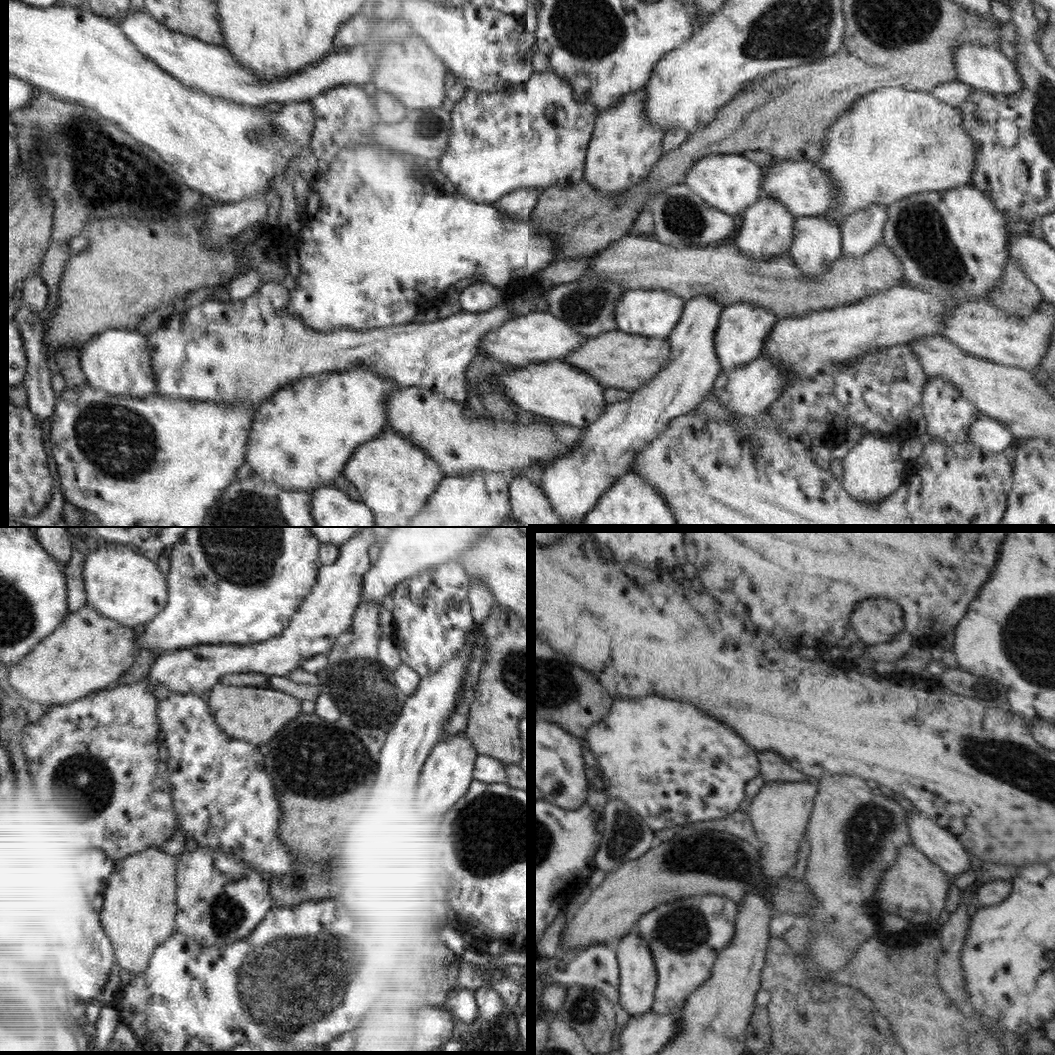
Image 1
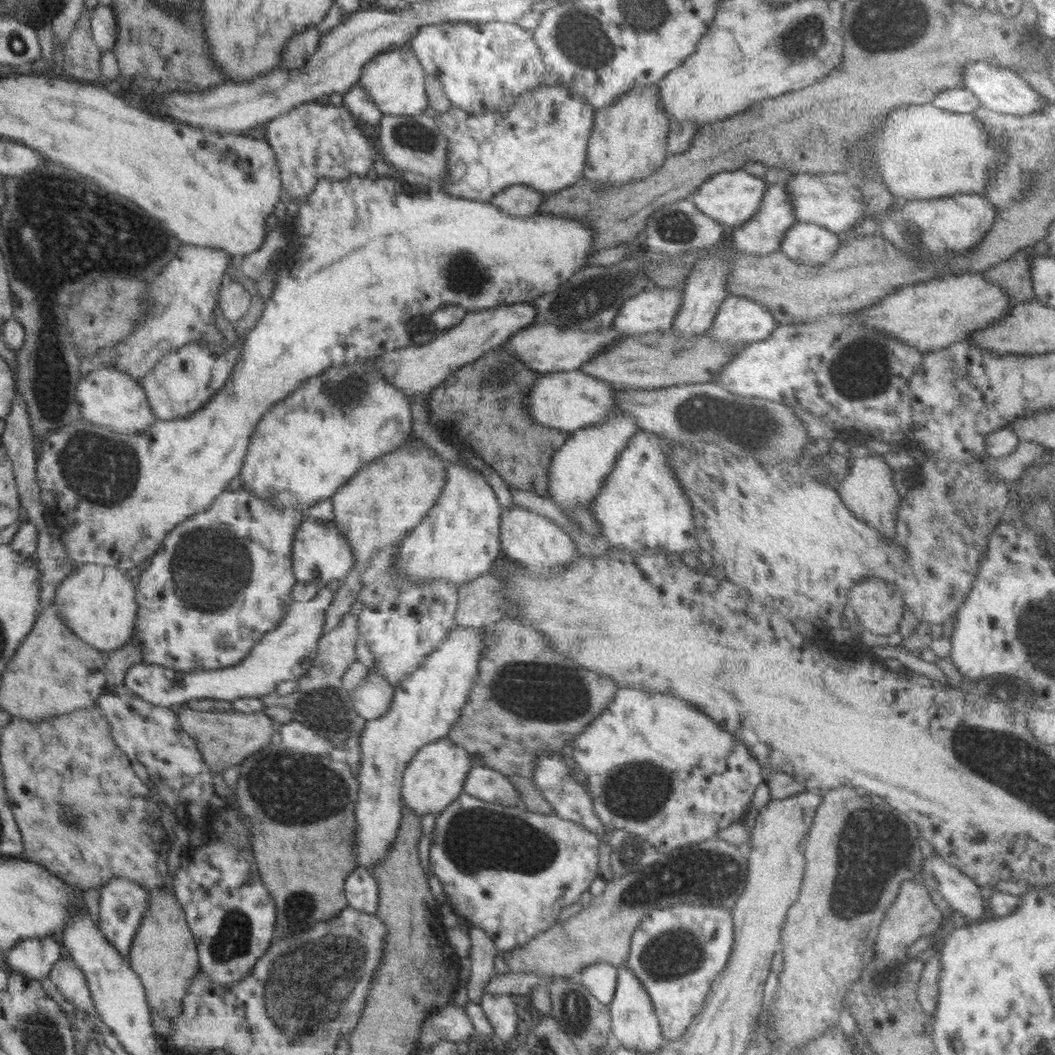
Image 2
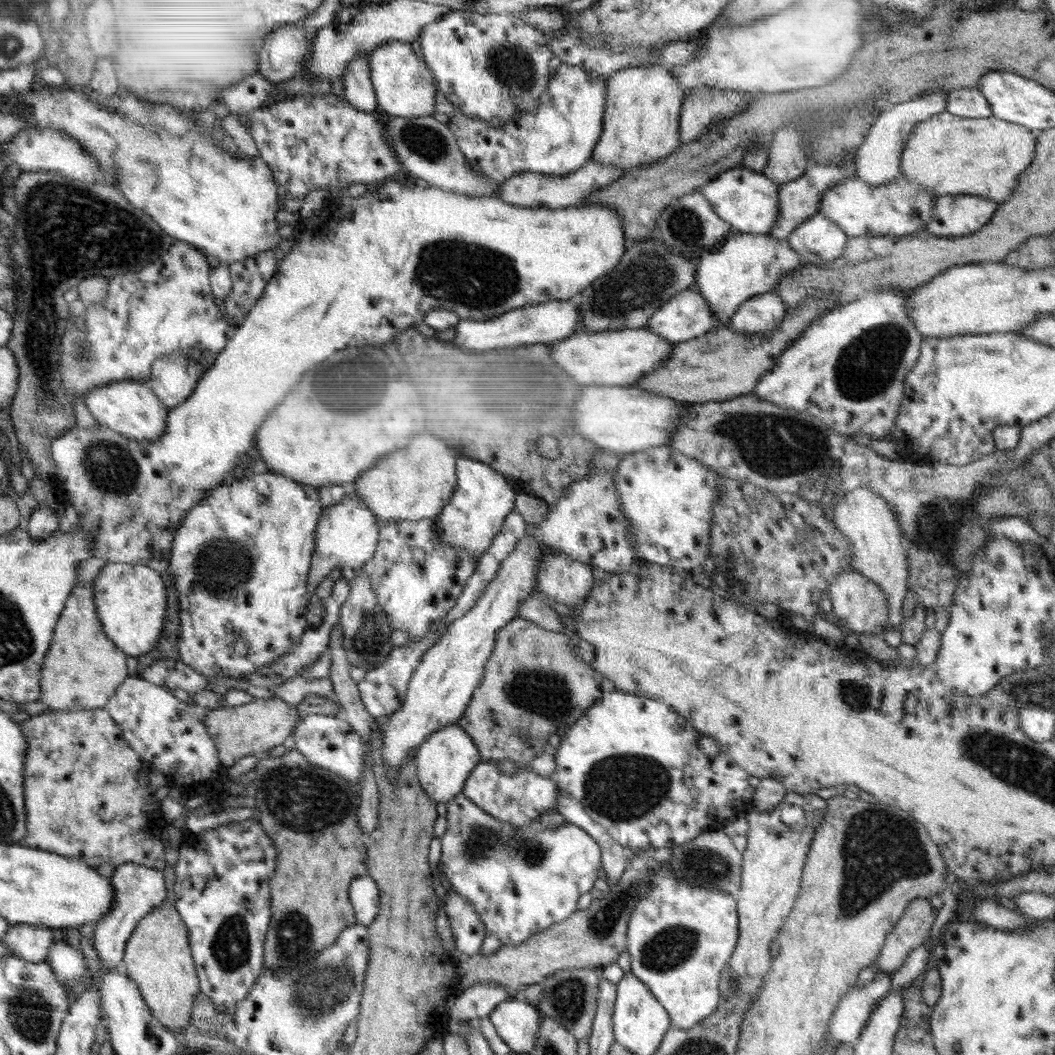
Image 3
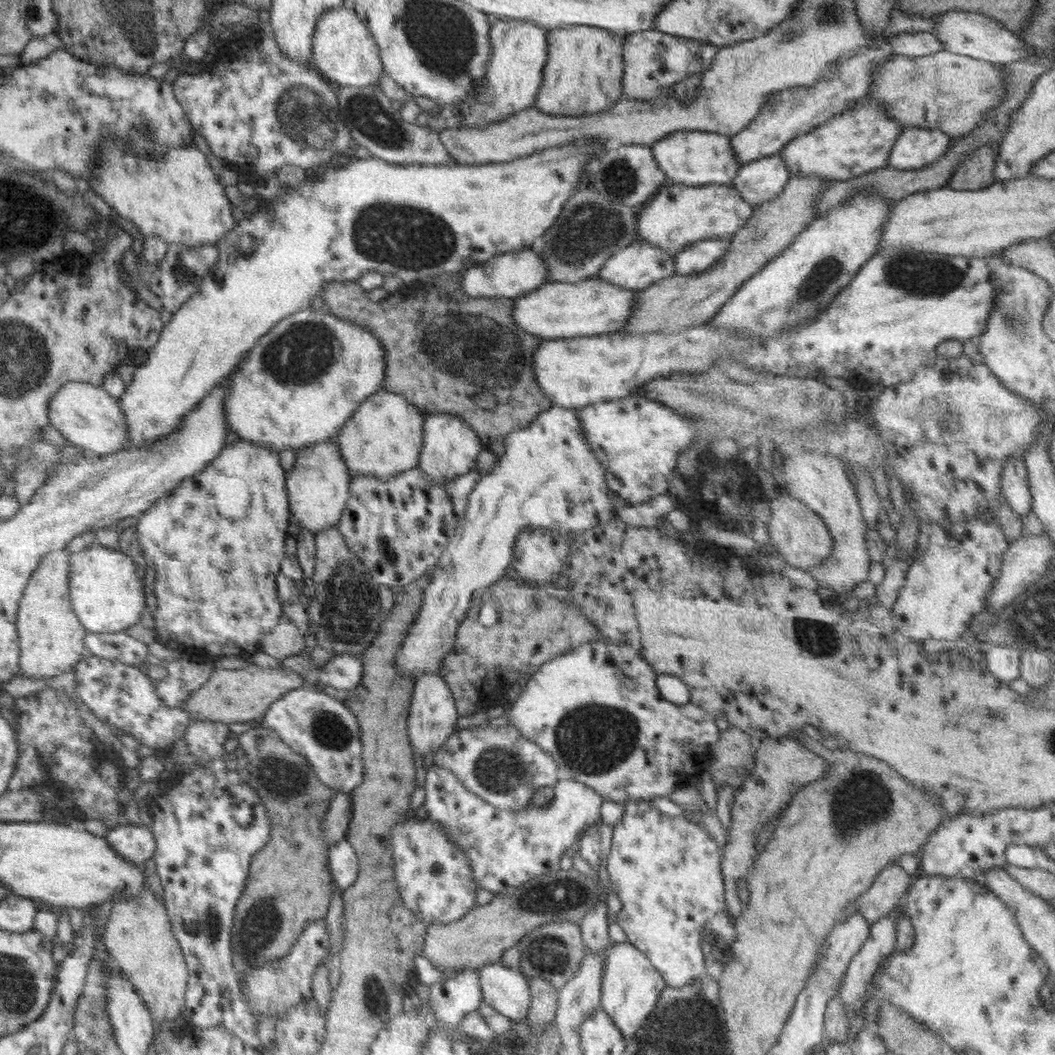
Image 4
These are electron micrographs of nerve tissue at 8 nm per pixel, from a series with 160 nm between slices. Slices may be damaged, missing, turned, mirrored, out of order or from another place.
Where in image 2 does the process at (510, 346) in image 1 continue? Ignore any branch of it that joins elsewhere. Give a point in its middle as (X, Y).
(548, 350)

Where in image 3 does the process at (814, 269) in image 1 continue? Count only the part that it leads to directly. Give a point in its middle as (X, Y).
(817, 241)

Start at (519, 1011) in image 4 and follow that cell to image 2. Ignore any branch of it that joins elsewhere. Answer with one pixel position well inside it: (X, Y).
(502, 1012)

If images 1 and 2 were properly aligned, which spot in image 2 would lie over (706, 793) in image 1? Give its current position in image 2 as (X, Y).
(716, 803)

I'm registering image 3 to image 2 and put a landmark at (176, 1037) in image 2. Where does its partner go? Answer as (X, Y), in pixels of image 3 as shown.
(172, 1028)

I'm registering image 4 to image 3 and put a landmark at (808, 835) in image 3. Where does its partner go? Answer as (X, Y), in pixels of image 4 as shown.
(785, 785)

